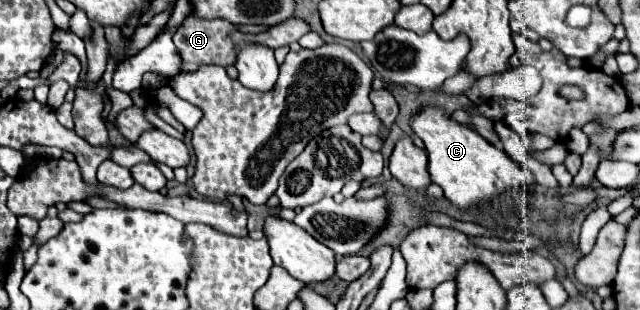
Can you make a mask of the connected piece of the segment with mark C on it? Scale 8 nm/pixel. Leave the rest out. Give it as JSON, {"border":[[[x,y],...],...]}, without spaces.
{"border":[[[425,106],[411,116],[411,128],[415,136],[425,142],[431,182],[439,184],[445,196],[459,208],[471,208],[479,202],[487,202],[493,196],[503,194],[509,188],[519,188],[531,182],[529,172],[511,160],[503,150],[489,144],[475,130],[451,120],[451,116],[441,108]]]}

